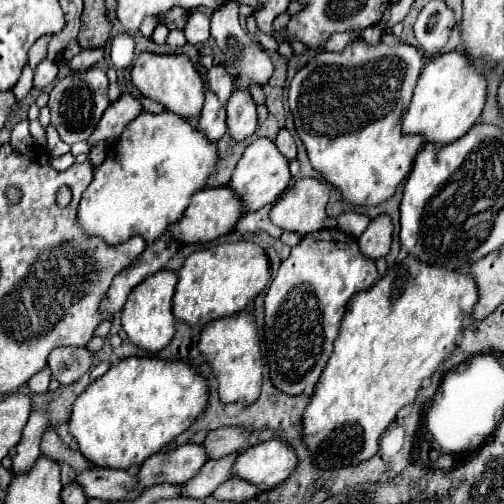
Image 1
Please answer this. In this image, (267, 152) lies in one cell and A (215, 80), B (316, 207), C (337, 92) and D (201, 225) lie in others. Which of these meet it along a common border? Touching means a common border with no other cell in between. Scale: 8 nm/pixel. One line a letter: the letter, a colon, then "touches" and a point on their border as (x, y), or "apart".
A: apart
B: touches (279, 197)
C: apart
D: touches (237, 197)

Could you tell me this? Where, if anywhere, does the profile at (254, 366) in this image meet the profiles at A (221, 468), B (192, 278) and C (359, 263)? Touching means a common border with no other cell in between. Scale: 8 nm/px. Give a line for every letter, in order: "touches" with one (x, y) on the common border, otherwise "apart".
A: apart
B: touches (225, 317)
C: touches (263, 355)

